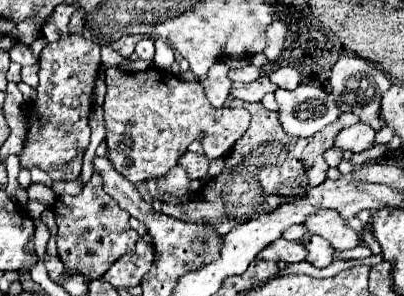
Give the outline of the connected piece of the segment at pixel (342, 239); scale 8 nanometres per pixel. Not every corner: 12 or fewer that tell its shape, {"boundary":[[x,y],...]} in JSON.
{"boundary":[[321,209],[305,221],[307,229],[335,249],[353,249],[359,233],[337,211]]}

